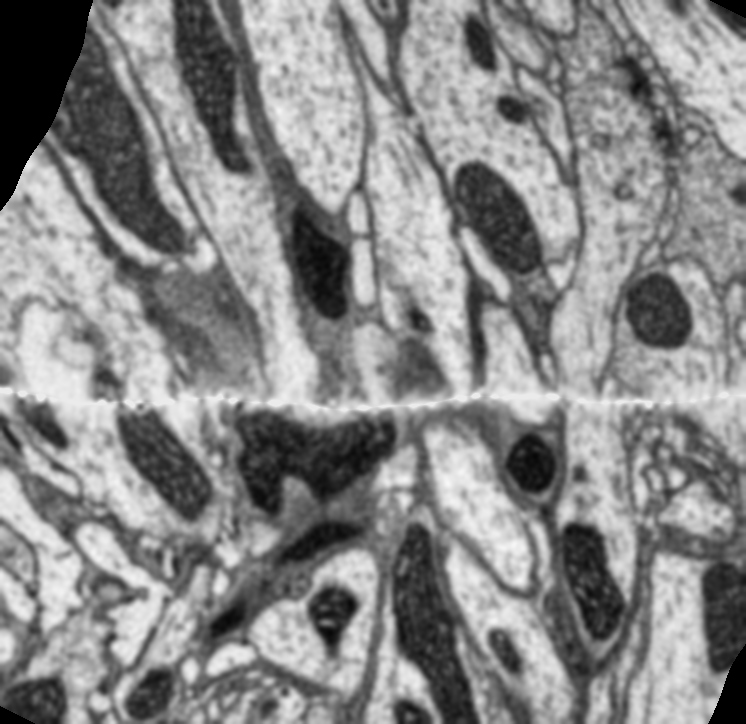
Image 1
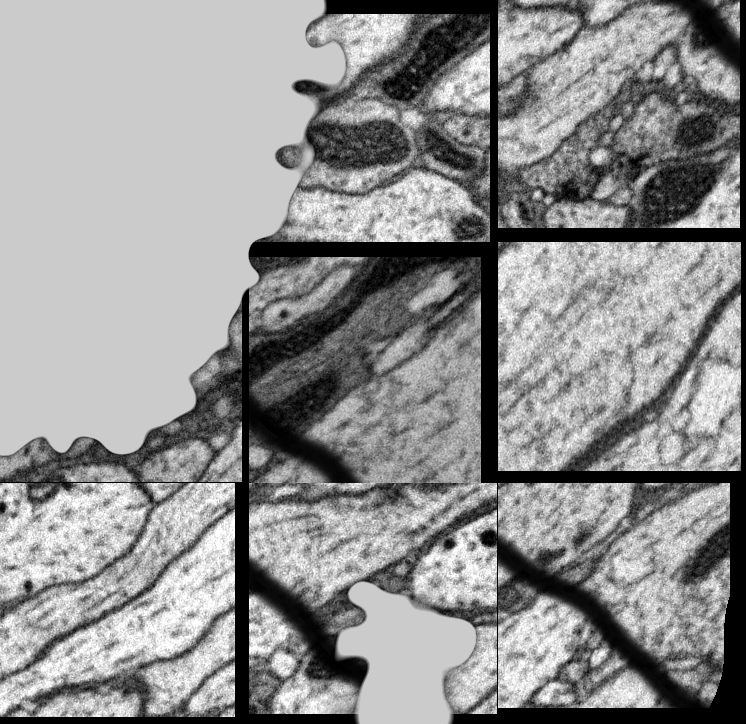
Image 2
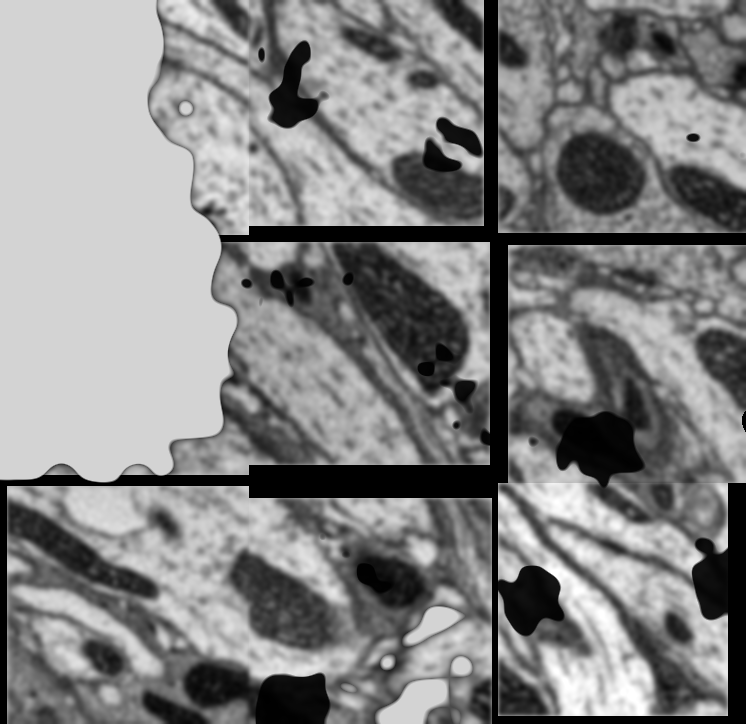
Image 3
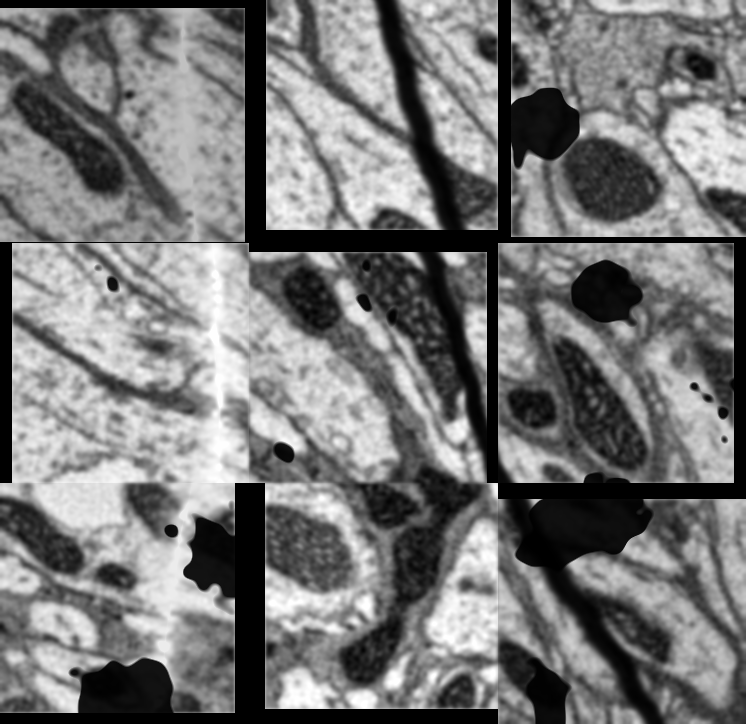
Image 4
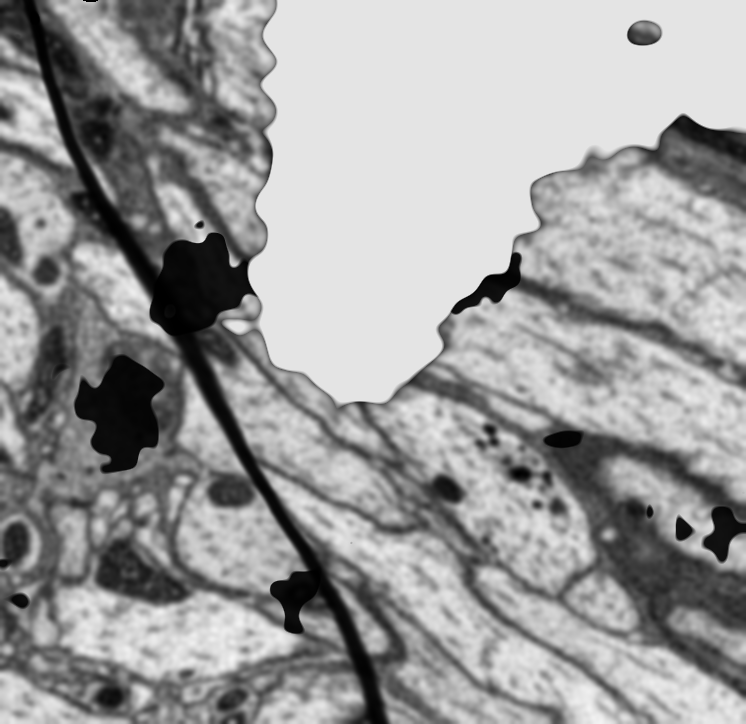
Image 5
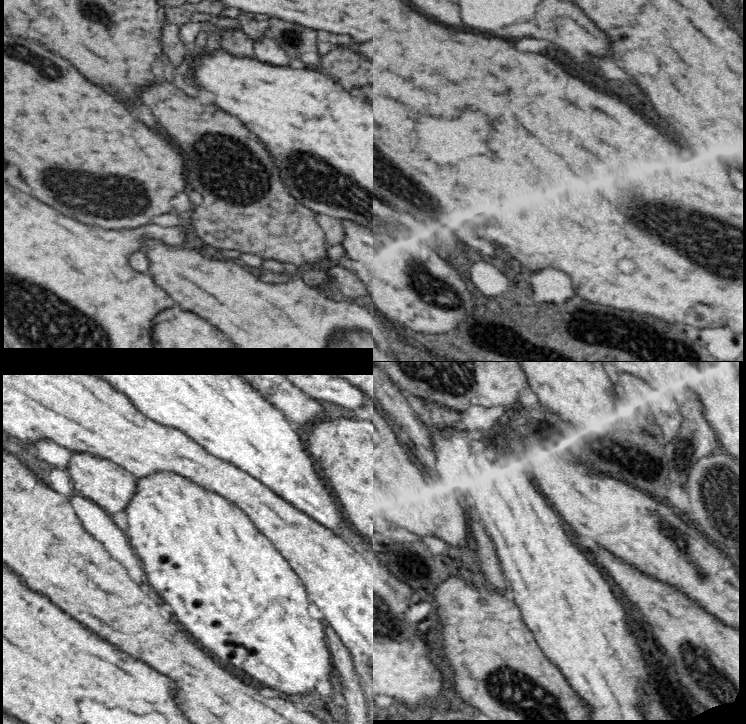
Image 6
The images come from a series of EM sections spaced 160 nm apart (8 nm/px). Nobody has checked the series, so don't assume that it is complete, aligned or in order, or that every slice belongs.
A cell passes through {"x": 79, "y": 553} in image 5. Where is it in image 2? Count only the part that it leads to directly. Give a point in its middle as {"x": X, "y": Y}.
{"x": 569, "y": 223}

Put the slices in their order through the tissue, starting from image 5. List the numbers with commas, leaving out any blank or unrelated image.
5, 2, 6, 3, 4, 1

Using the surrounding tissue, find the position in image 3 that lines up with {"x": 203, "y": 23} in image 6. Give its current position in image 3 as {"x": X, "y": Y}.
{"x": 578, "y": 30}

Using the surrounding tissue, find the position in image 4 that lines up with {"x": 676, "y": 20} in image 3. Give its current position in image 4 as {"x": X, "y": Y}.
{"x": 701, "y": 31}

